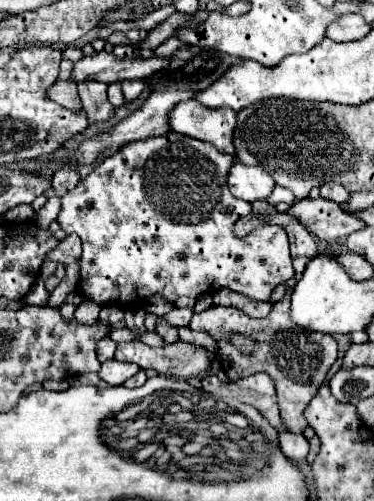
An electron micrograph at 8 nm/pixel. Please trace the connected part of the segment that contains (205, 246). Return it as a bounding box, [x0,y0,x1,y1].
[57,131,295,309]

